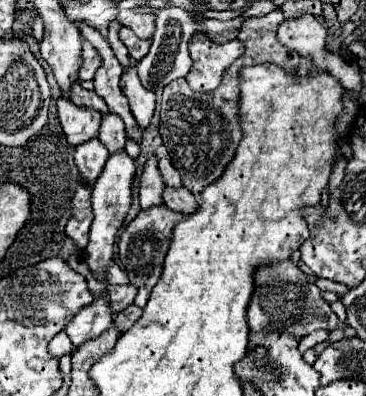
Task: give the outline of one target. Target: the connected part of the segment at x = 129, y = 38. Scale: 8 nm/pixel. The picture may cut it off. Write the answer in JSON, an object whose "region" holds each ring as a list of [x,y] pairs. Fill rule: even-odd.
{"region":[[[122,28],[122,30],[120,30],[120,40],[126,44],[130,58],[142,60],[142,58],[148,54],[148,48],[150,48],[150,40],[152,40],[152,38],[140,40],[130,28]]]}

